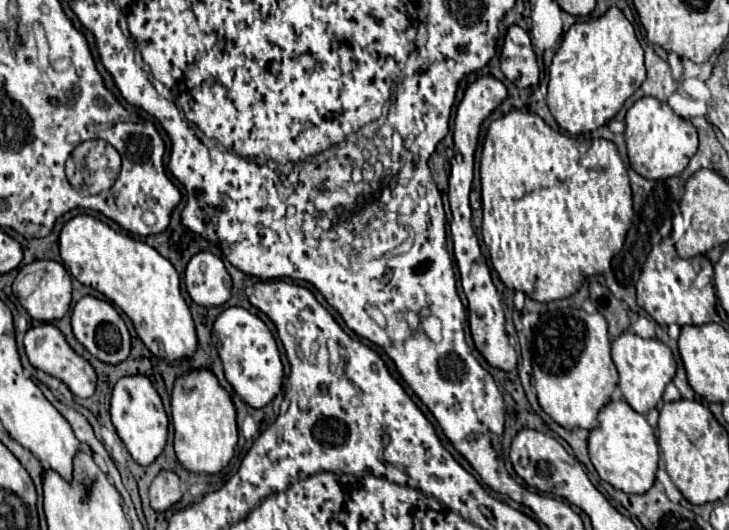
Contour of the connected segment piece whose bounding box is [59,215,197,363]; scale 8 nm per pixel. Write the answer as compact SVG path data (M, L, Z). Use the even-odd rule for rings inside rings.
M77 215L65 223L59 247L61 259L71 275L79 283L93 287L113 301L133 321L139 339L155 357L167 363L193 357L197 351L197 331L191 311L181 297L179 275L153 247L111 229L107 223L101 223L91 215Z

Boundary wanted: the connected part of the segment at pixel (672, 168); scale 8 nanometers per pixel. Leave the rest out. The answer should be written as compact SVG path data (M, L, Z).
M641 97L625 115L625 141L629 163L645 179L667 179L679 175L697 151L697 131L691 121L673 113L655 97Z

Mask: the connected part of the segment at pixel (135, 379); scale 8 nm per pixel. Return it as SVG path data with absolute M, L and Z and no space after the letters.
M129 375L115 383L111 397L111 421L135 463L143 467L151 465L163 453L167 443L167 413L147 377Z

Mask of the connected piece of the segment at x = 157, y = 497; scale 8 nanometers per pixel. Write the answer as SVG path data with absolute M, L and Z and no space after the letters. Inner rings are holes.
M161 471L151 483L151 507L157 513L167 511L171 505L179 503L181 497L181 481L173 471Z

